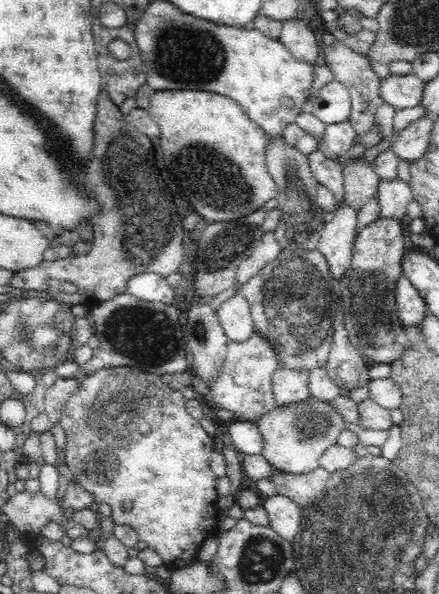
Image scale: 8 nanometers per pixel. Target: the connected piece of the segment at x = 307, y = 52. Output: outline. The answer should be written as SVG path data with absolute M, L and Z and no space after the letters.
M296 17L281 22L279 39L292 52L294 58L315 63L318 57L318 44L308 25Z

